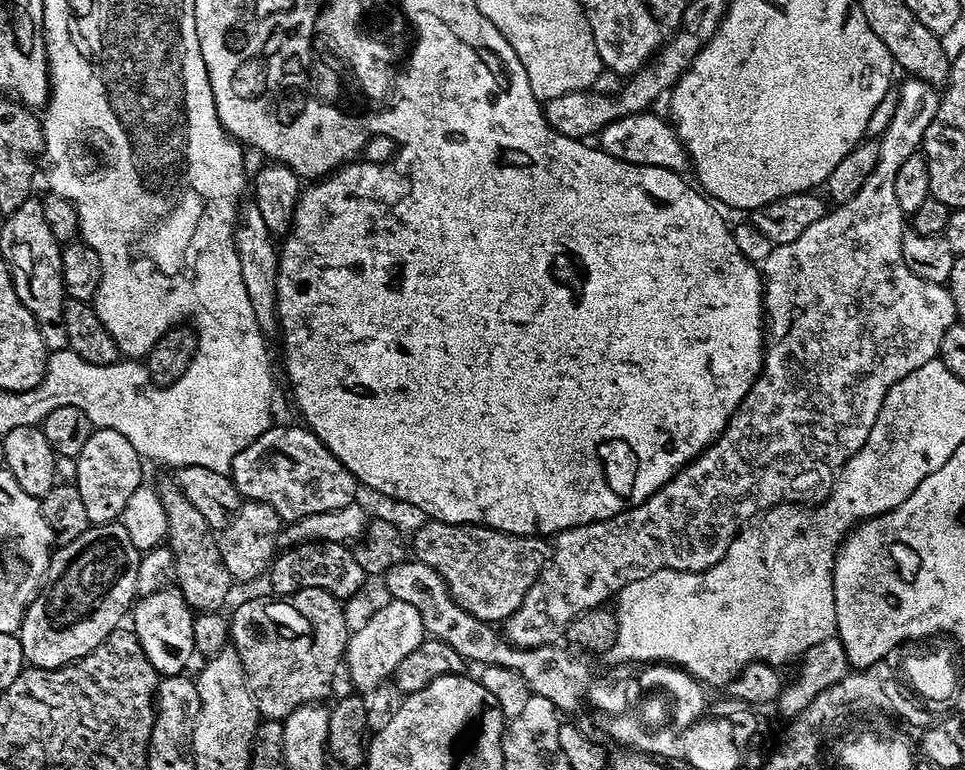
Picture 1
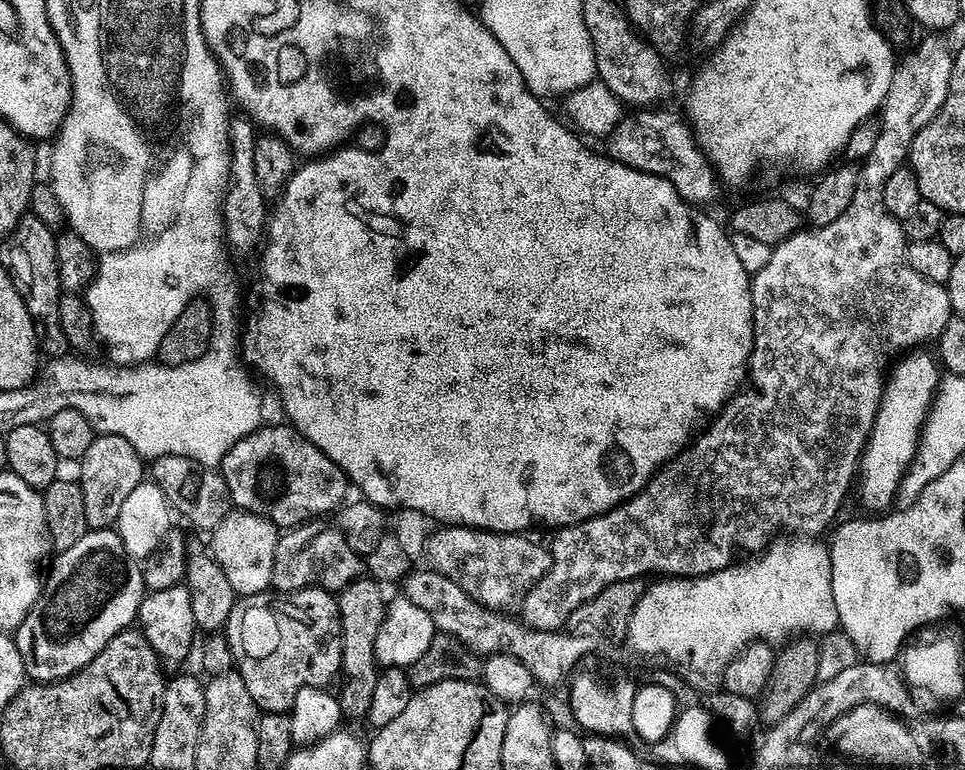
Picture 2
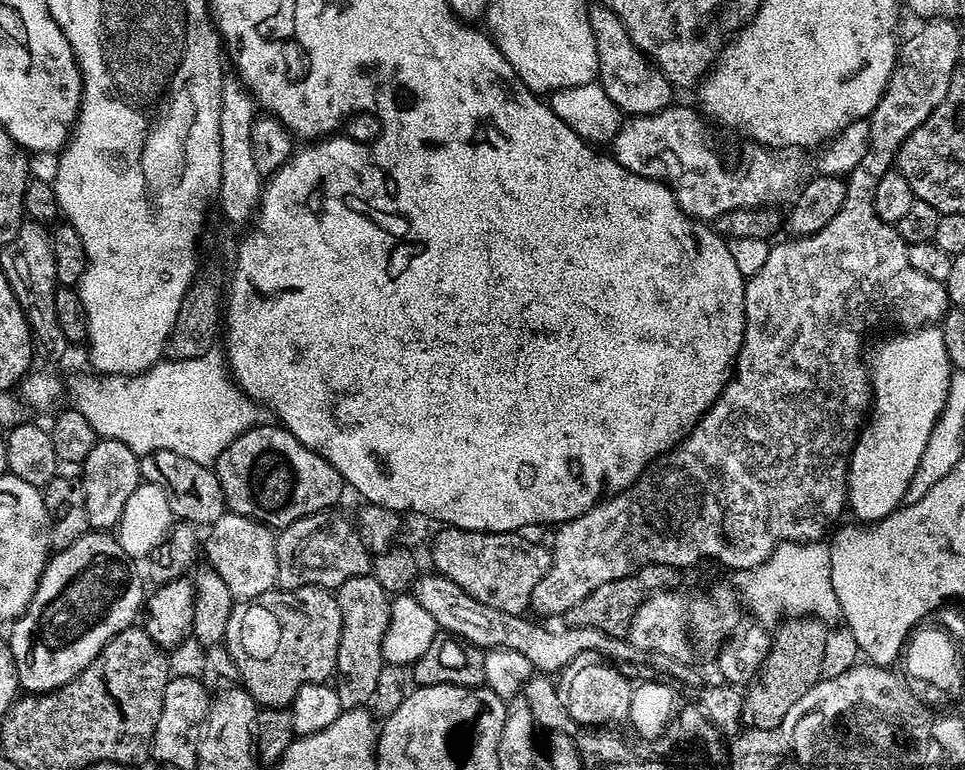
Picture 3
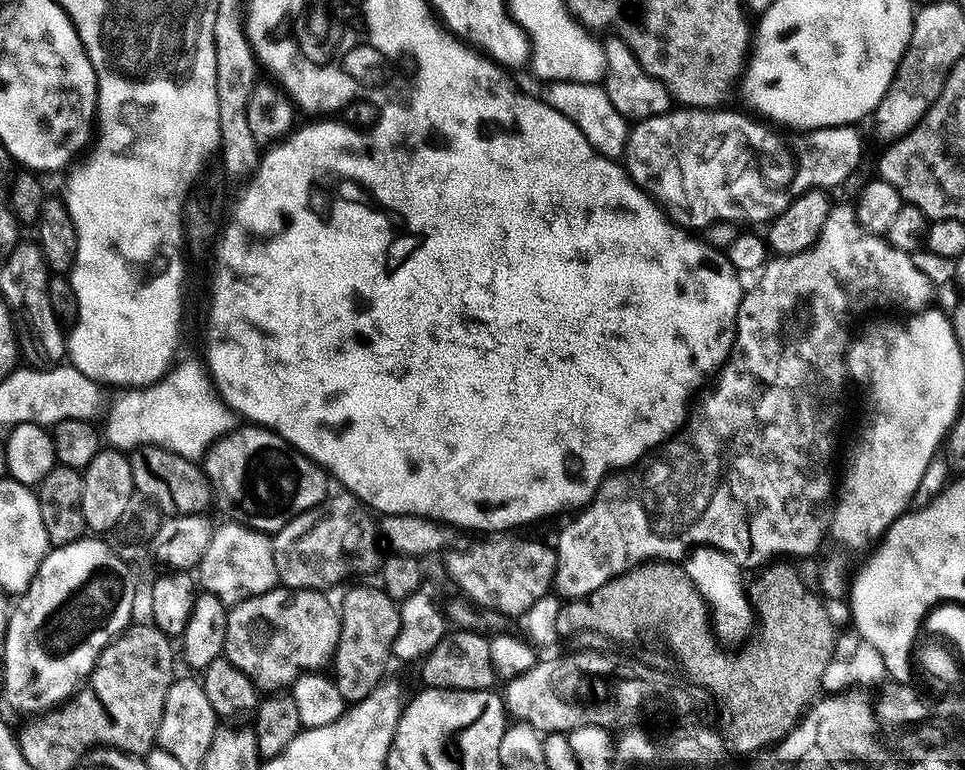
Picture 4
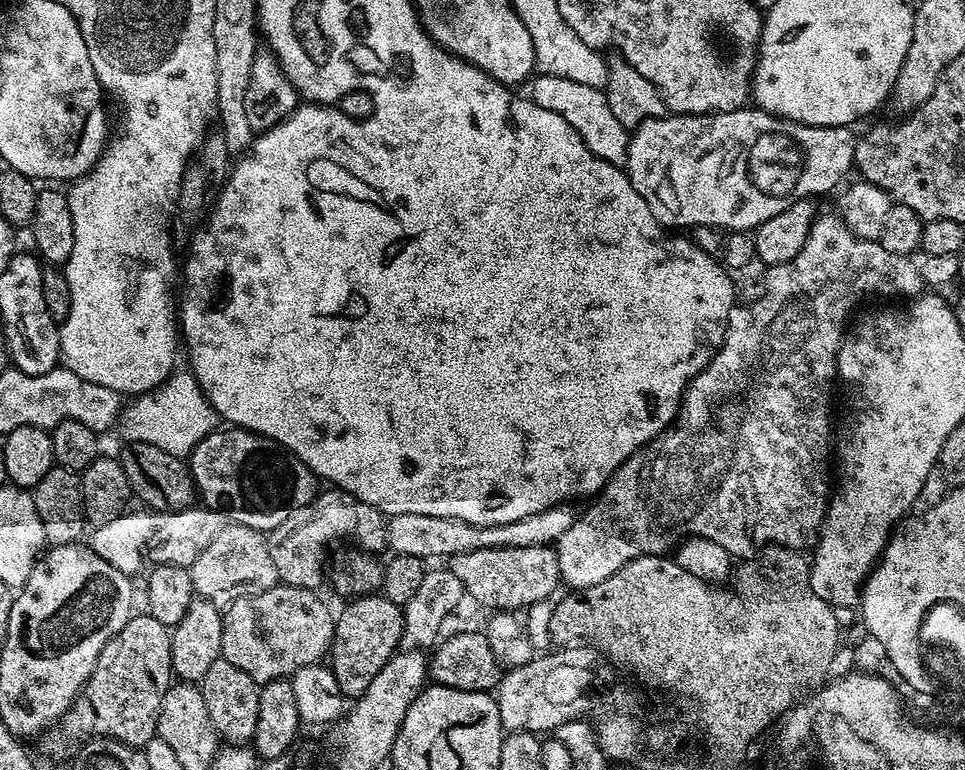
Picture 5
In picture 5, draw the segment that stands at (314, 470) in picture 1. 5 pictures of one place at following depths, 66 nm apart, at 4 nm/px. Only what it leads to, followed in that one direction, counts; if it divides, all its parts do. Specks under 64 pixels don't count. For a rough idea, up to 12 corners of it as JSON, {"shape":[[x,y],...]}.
{"shape":[[214,430],[190,457],[203,507],[267,534],[318,495],[287,448]]}

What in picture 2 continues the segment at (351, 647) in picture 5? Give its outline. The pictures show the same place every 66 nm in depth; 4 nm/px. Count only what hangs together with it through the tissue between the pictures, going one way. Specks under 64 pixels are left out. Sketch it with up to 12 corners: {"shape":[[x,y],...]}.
{"shape":[[371,578],[338,593],[341,717],[367,717],[386,597]]}

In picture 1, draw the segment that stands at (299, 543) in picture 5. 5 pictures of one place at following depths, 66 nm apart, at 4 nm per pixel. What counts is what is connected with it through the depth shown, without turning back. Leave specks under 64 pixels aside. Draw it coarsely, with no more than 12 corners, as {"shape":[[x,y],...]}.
{"shape":[[307,540],[273,559],[277,597],[326,590],[348,602],[366,581],[348,544]]}

